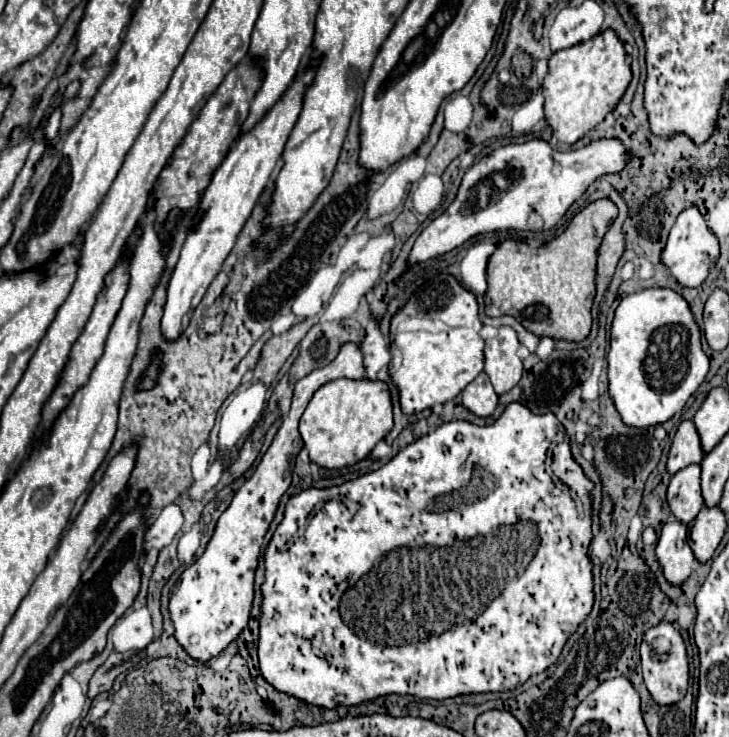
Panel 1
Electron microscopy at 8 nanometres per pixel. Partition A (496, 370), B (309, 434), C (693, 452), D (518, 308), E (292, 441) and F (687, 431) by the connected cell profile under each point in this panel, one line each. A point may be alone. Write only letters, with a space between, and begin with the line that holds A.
A
B
C F
D
E

